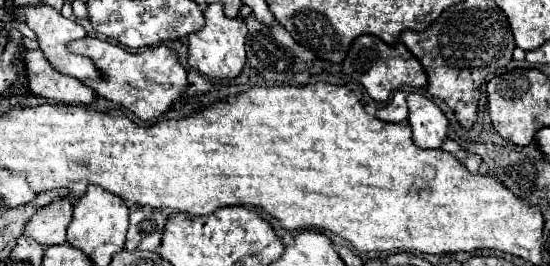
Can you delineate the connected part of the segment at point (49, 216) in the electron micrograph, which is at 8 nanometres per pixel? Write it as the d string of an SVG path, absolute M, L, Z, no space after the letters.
M58 198L52 204L40 208L26 224L24 236L36 240L42 246L66 244L66 228L72 218L72 204L66 198Z

